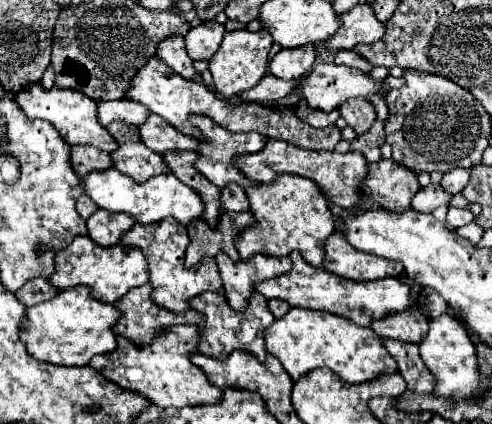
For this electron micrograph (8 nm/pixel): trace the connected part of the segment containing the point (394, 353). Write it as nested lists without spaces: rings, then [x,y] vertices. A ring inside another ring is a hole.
[[[383,339],[383,345],[389,351],[389,355],[397,361],[399,373],[407,381],[407,389],[413,393],[431,393],[435,379],[425,369],[425,365],[417,353],[417,347],[409,345],[405,341],[397,341],[397,339],[395,341]]]

